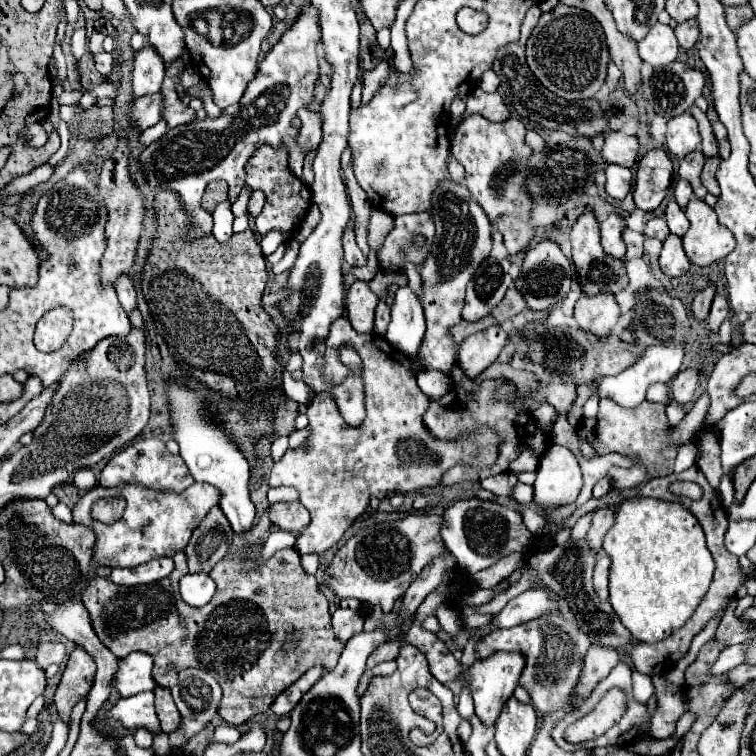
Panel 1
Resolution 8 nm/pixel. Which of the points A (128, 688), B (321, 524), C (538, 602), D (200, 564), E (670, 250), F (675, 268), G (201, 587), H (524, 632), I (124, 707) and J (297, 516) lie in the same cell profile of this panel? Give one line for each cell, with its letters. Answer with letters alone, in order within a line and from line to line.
A
B
C
D
E F
G
H
I
J

